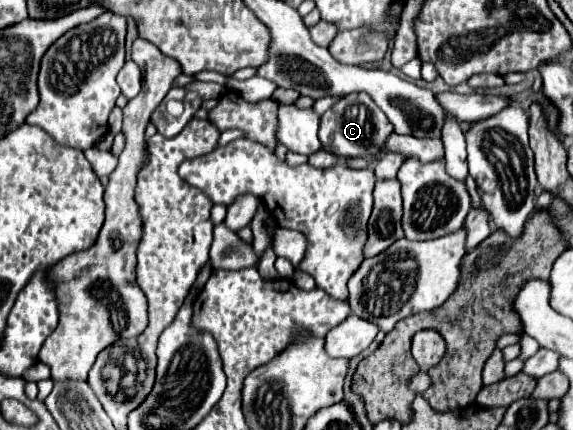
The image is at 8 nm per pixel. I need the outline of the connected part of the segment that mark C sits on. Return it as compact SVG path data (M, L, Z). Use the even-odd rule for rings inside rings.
M350 93L322 115L318 137L320 137L322 149L326 149L328 153L334 153L340 159L354 159L354 157L374 159L374 157L380 157L382 147L390 137L390 133L392 133L392 123L370 99L370 95Z

